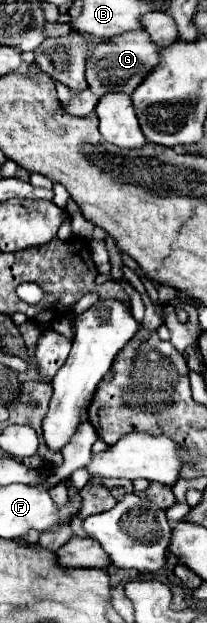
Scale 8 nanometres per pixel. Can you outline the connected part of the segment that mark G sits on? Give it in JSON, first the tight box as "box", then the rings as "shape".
{"box":[85,30,159,96],"shape":[[[131,30],[129,34],[119,34],[119,38],[109,38],[95,46],[85,68],[85,78],[89,90],[97,96],[105,96],[109,90],[131,94],[141,84],[145,74],[149,74],[157,64],[159,46],[149,40],[149,34],[145,30]]]}

